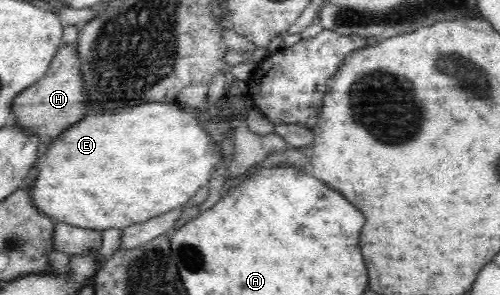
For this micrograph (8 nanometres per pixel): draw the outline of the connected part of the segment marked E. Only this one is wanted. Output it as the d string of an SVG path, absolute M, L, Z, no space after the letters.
M150 103L150 105L138 105L134 109L130 107L130 109L122 109L122 111L114 111L114 113L88 115L80 123L70 127L66 133L62 133L57 137L58 139L52 139L54 145L49 147L47 152L38 160L37 174L34 181L32 181L32 189L30 189L31 201L38 208L38 211L52 218L54 222L64 222L74 227L100 231L124 229L133 223L148 221L152 217L158 217L158 215L164 215L172 209L178 209L180 205L184 205L189 199L192 199L206 183L210 183L210 179L214 177L214 171L216 171L216 167L222 159L220 146L210 138L210 134L204 128L204 123L198 121L196 114L187 113L174 103Z

